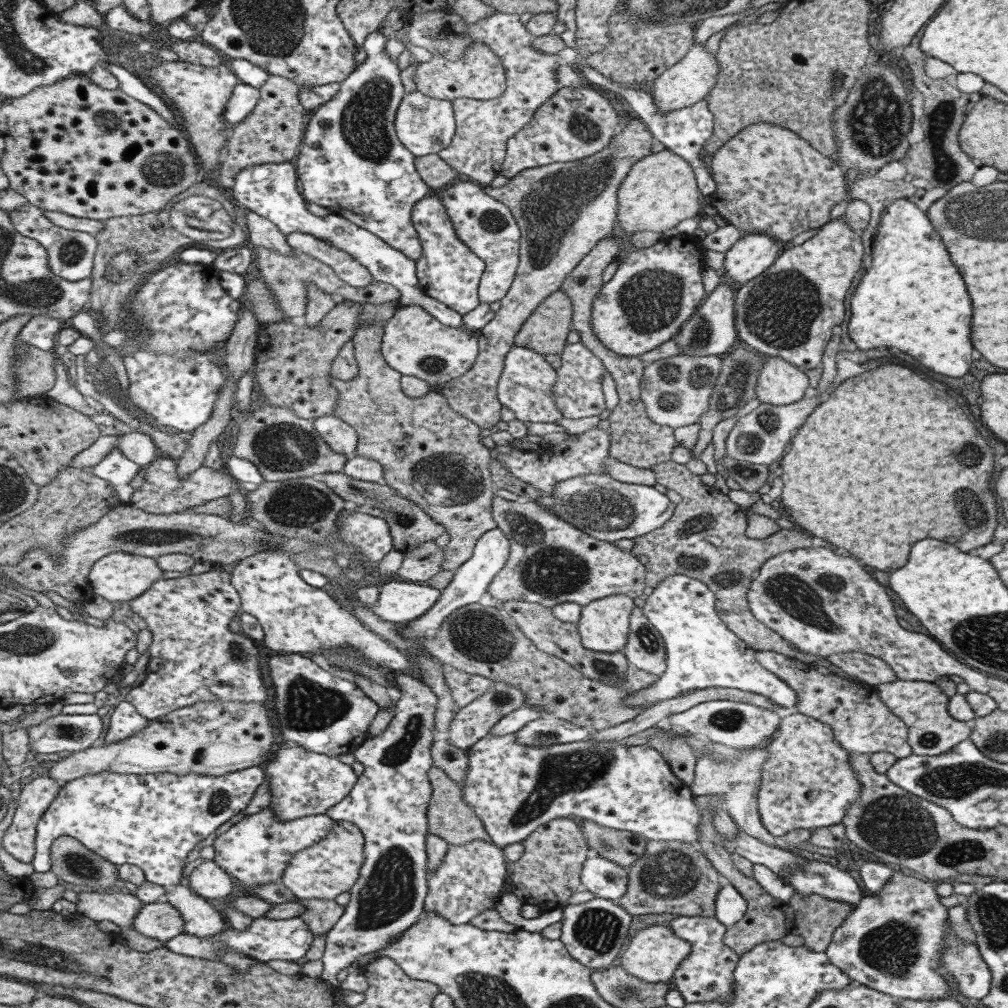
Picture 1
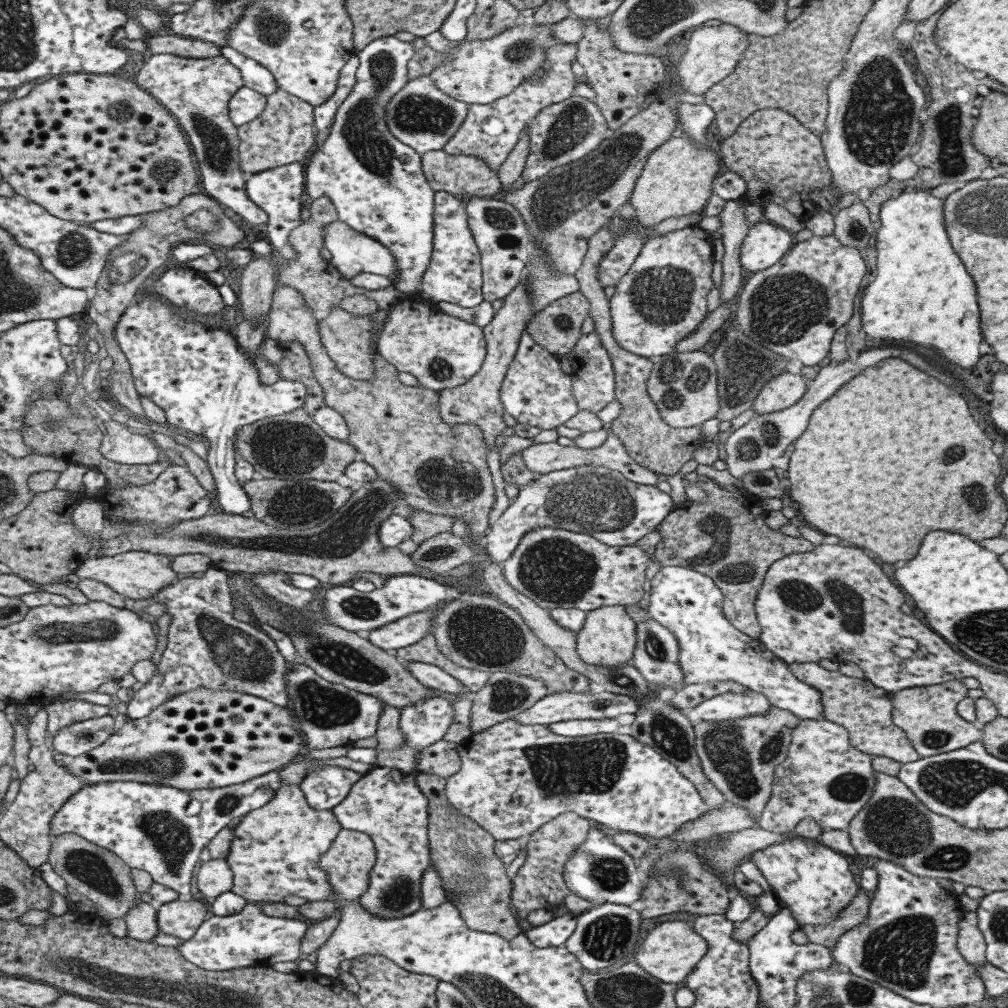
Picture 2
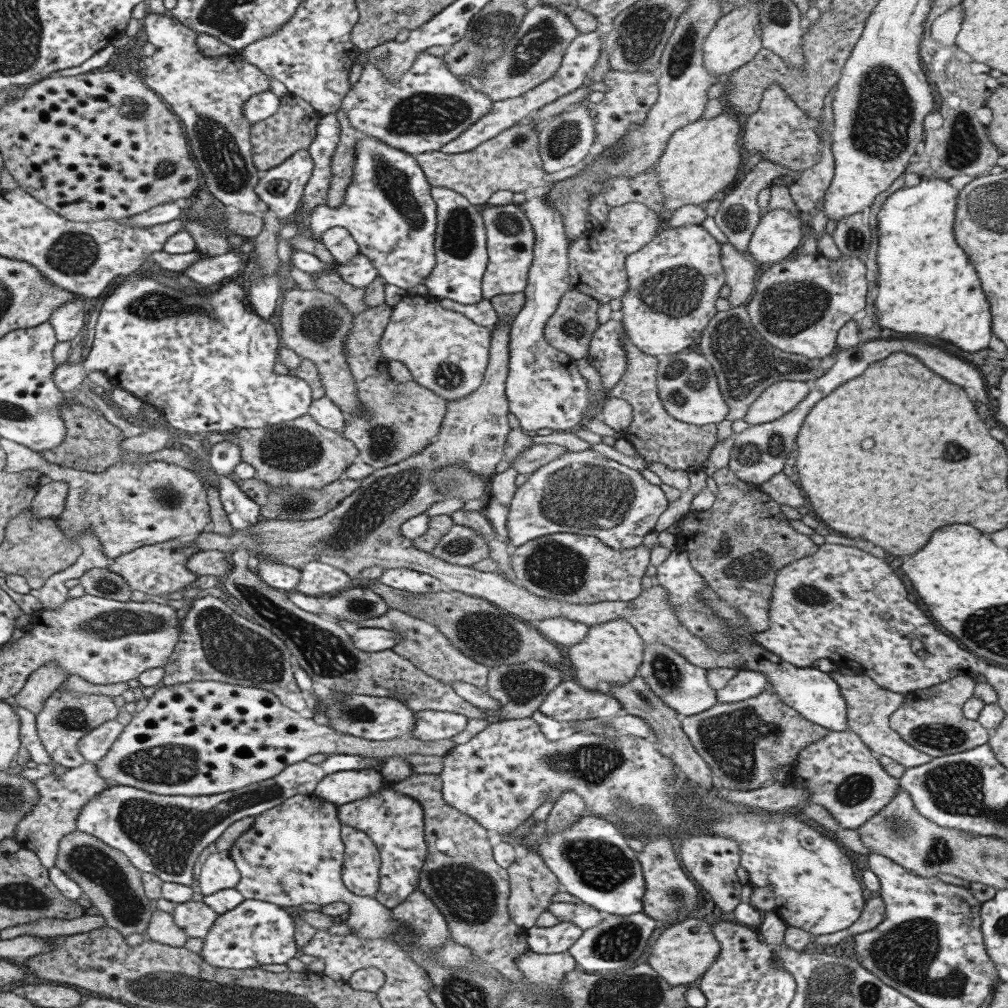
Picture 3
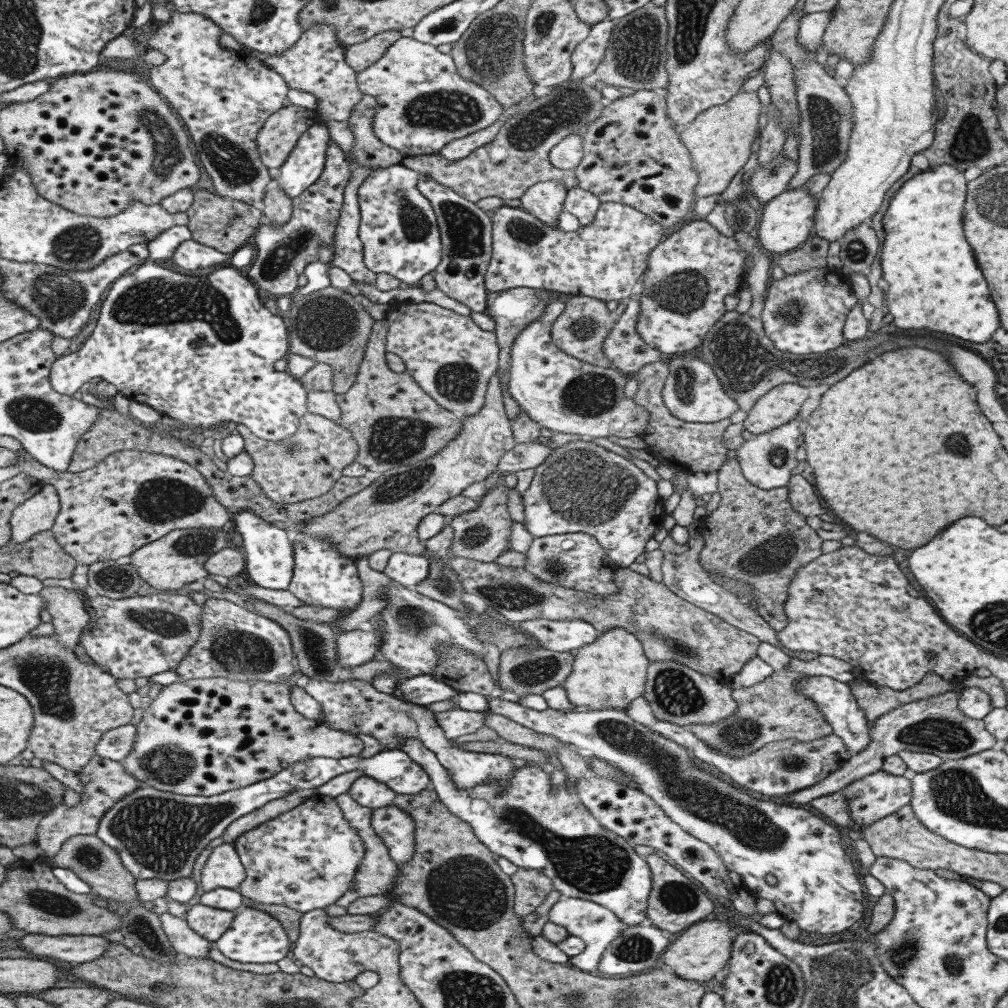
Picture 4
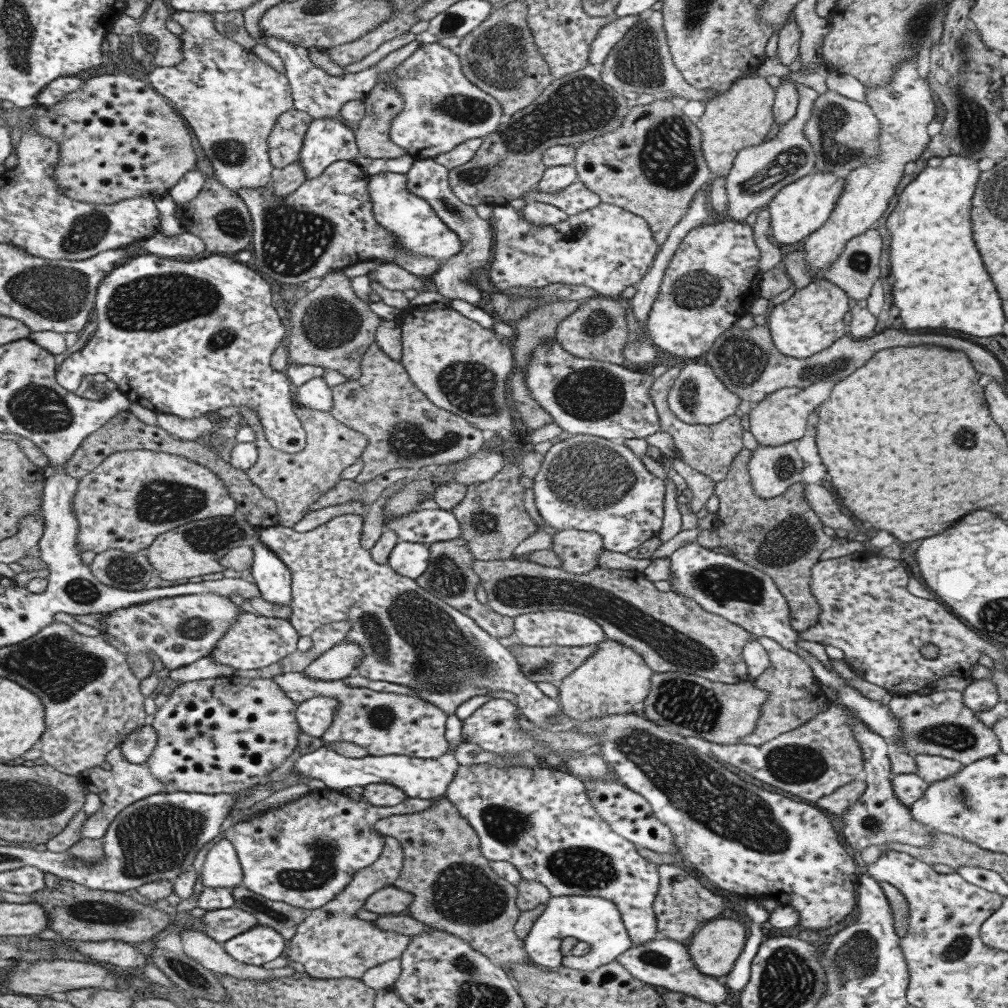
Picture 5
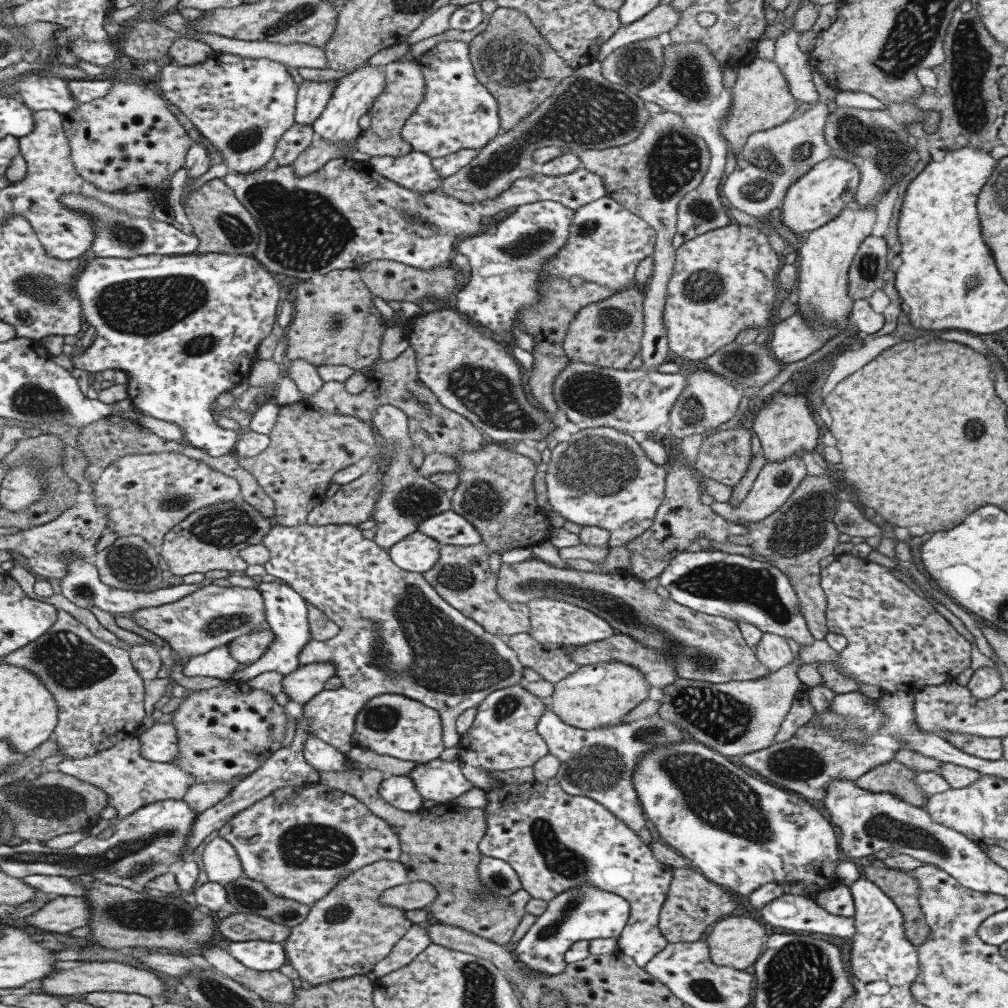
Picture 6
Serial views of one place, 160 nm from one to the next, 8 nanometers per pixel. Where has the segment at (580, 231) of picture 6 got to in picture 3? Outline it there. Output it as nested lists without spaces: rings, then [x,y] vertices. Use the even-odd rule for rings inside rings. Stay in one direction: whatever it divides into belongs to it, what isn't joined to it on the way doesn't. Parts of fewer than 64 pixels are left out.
[[[629,202],[610,207],[605,223],[587,228],[577,240],[568,243],[568,290],[589,295],[599,304],[623,296],[628,283],[625,258],[644,247],[662,227],[663,219],[644,204]],[[513,203],[502,206],[483,204],[479,211],[485,229],[487,254],[486,268],[480,284],[482,298],[490,299],[499,294],[521,292],[525,288],[526,274],[533,260],[534,234],[529,220],[521,207]]]

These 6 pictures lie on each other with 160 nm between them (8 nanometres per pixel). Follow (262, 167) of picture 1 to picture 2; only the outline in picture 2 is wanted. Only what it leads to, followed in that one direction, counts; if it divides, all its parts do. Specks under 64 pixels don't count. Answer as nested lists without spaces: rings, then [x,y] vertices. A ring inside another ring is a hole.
[[[305,161],[285,164],[270,170],[253,173],[245,182],[245,195],[267,215],[265,234],[273,252],[285,260],[295,260],[295,252],[287,245],[288,234],[301,223],[299,211],[303,208],[300,196],[304,191]],[[337,220],[326,224],[322,234],[322,241],[323,246],[327,248],[331,255],[329,264],[337,270],[341,277],[348,280],[348,278],[359,274],[373,274],[390,280],[390,284],[394,286],[398,282],[397,266],[395,266],[395,260],[393,260],[391,252],[380,242],[367,237],[366,234],[354,231],[347,227],[345,223]]]

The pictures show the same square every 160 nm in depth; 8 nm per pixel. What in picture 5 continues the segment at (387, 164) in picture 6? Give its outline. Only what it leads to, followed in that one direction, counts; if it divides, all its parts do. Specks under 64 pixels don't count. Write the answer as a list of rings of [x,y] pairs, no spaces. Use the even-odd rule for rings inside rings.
[[[415,159],[405,173],[405,192],[425,200],[439,220],[457,235],[460,240],[459,254],[443,261],[431,276],[428,277],[430,287],[445,298],[465,300],[471,305],[486,307],[487,288],[478,285],[471,278],[476,277],[475,269],[484,267],[489,262],[489,248],[491,248],[491,230],[488,219],[481,219],[475,213],[475,207],[461,203],[449,190],[448,170],[436,164],[432,159]]]

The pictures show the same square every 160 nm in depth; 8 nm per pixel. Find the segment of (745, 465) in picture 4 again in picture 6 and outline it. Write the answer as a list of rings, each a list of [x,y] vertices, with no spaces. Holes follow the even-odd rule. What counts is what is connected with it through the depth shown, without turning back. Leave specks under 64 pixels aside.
[[[791,455],[788,459],[783,459],[779,462],[763,461],[762,467],[758,470],[752,482],[752,487],[747,491],[745,498],[738,505],[730,506],[713,502],[709,504],[709,508],[721,516],[721,518],[725,518],[733,524],[738,524],[742,520],[749,522],[761,520],[764,516],[777,510],[789,498],[791,492],[795,490],[799,481],[805,475],[805,465],[803,465],[799,455]]]

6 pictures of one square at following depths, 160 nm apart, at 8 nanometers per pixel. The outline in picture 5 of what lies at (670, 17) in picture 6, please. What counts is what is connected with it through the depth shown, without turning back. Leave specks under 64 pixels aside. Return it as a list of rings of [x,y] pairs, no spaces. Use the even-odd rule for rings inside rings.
[[[638,15],[615,17],[611,22],[604,24],[596,34],[593,42],[590,44],[587,55],[587,64],[599,66],[606,57],[606,54],[611,50],[612,46],[618,40],[623,38],[627,29],[634,27],[634,24],[639,20]]]

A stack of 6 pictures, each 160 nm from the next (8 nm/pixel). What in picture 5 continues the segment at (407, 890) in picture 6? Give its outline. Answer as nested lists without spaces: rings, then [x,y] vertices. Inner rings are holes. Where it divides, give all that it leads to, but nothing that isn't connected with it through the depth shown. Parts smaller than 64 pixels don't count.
[[[386,887],[367,896],[363,903],[363,910],[375,914],[391,915],[405,913],[412,896],[396,887]]]

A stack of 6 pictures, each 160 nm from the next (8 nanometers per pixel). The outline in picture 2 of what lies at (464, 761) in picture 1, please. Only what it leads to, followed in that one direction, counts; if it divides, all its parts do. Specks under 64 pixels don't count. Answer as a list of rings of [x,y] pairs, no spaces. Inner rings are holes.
[[[440,739],[438,742],[422,748],[414,755],[414,762],[411,767],[419,773],[427,773],[449,778],[454,772],[458,771],[461,761],[457,752],[456,744],[445,742]]]

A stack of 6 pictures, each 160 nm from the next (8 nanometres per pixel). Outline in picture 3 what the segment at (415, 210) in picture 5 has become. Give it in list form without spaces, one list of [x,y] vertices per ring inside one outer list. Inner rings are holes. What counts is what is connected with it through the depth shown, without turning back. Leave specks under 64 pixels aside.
[[[357,132],[357,136],[357,144],[355,144],[357,156],[353,166],[353,176],[345,190],[343,204],[336,208],[320,208],[317,214],[309,216],[309,239],[321,241],[324,239],[325,232],[331,227],[344,228],[357,244],[358,253],[365,256],[369,264],[375,268],[377,276],[383,278],[385,283],[406,291],[428,277],[435,266],[436,204],[433,203],[429,194],[430,185],[426,182],[425,175],[413,155],[390,148],[387,144],[377,142],[365,134]]]

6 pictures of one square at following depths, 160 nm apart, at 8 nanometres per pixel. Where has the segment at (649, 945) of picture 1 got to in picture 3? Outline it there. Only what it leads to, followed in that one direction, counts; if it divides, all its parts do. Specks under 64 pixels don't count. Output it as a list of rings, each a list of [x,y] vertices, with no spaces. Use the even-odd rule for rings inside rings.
[[[681,919],[669,926],[663,926],[651,946],[651,952],[642,960],[671,986],[694,985],[706,968],[716,959],[719,943],[710,931],[710,925],[702,919]]]

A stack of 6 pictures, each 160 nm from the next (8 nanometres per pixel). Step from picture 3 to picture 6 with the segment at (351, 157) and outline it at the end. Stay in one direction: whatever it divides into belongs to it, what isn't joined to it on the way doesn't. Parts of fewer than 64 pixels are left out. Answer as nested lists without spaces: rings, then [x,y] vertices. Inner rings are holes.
[[[403,60],[392,61],[381,66],[384,73],[384,86],[380,95],[372,102],[366,112],[370,116],[370,126],[363,130],[354,141],[356,150],[370,158],[375,156],[403,156],[412,149],[407,142],[401,139],[399,130],[403,128],[406,118],[421,100],[424,80],[415,60],[404,62]]]

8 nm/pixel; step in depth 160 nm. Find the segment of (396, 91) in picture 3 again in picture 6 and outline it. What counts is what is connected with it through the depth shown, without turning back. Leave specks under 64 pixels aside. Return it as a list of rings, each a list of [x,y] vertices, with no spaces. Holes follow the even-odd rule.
[[[441,41],[417,57],[415,63],[424,80],[423,94],[399,130],[412,151],[433,159],[461,150],[479,150],[500,131],[496,100],[475,78],[468,52],[465,42]]]

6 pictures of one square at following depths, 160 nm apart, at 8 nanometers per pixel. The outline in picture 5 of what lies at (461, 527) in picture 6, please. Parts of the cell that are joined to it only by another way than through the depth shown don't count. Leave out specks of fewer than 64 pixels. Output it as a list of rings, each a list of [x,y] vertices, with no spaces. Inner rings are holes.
[[[436,507],[419,508],[405,516],[383,521],[382,526],[397,535],[398,542],[425,545],[460,537],[459,523],[451,511]]]

